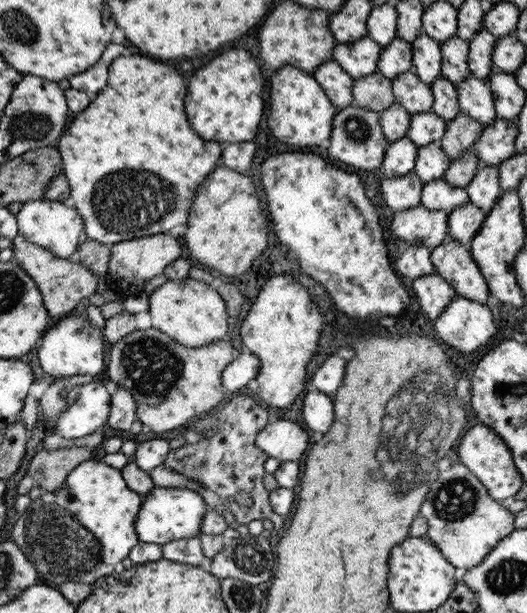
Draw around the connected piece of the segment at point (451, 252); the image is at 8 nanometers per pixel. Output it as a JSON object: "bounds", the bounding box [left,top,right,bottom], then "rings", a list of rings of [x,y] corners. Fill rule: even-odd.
{"bounds":[429,237,490,305],"rings":[[[447,237],[429,251],[429,258],[435,274],[450,284],[455,295],[485,305],[490,293],[468,246]]]}

